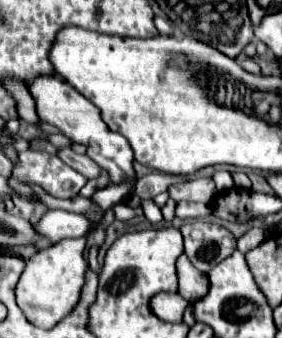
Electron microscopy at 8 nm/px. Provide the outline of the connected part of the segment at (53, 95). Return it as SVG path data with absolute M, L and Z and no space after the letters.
M39 77L29 85L29 93L35 99L39 119L57 127L73 143L85 145L87 155L109 173L111 185L131 183L133 187L137 183L137 175L133 169L133 151L129 147L129 141L117 135L117 131L109 131L107 123L101 119L101 111L97 111L97 107L89 99L85 99L75 87L57 77Z

